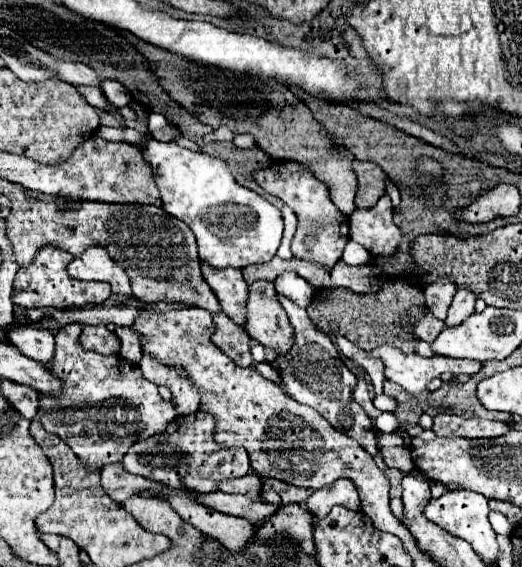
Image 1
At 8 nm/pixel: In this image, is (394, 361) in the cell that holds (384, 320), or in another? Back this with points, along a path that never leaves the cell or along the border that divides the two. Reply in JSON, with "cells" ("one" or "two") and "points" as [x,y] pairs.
{"cells":"two","points":[[366,353],[385,344],[393,345],[404,353],[414,352]]}

